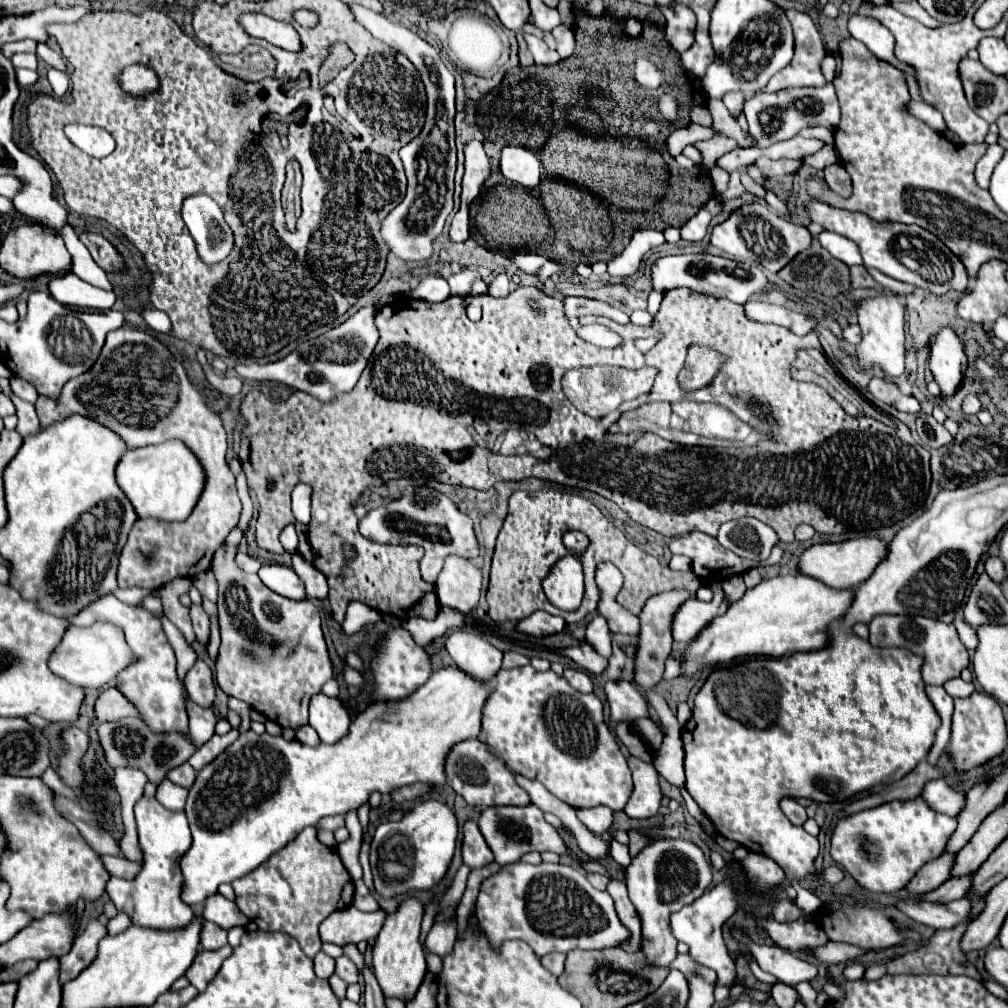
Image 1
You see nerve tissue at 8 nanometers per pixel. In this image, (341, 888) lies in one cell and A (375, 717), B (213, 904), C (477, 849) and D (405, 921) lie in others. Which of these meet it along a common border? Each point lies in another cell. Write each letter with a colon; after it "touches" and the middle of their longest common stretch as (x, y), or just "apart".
A: touches (273, 853)
B: touches (240, 910)
C: apart
D: apart

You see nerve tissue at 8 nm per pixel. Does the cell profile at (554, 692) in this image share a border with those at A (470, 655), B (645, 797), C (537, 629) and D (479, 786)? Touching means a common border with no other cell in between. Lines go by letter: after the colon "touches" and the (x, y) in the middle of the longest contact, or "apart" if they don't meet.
A: touches (495, 675)
B: touches (632, 783)
C: apart
D: touches (505, 763)

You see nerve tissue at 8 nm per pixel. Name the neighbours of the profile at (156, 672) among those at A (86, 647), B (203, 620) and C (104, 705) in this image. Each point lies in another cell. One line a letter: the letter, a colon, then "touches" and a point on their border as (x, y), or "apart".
A: touches (123, 636)
B: apart
C: touches (126, 699)

